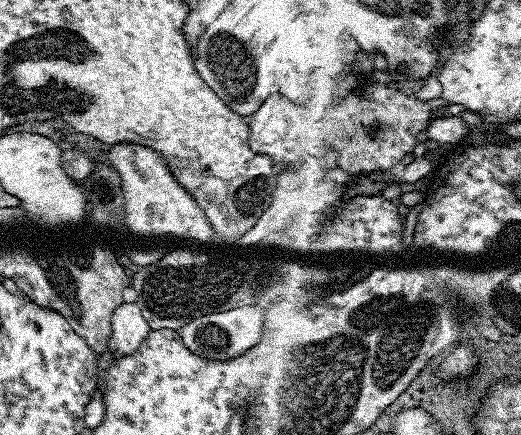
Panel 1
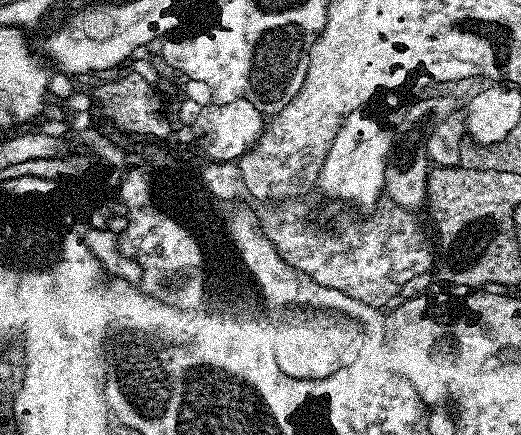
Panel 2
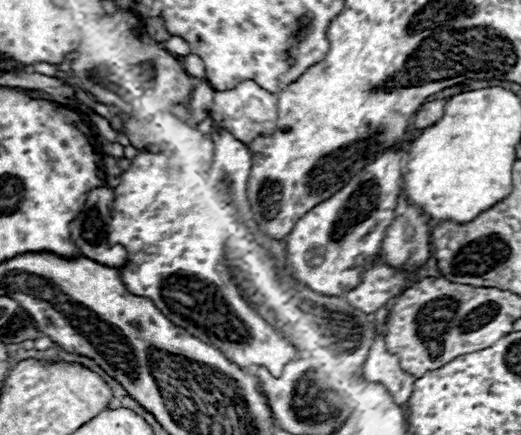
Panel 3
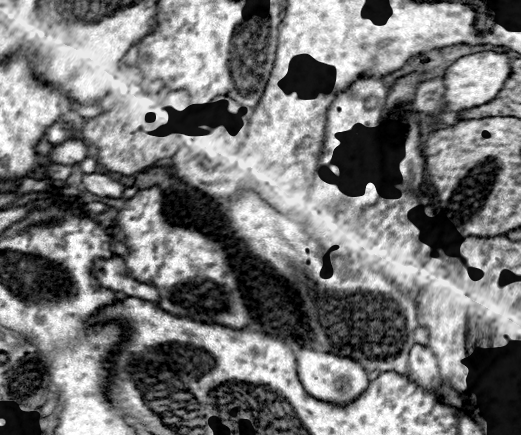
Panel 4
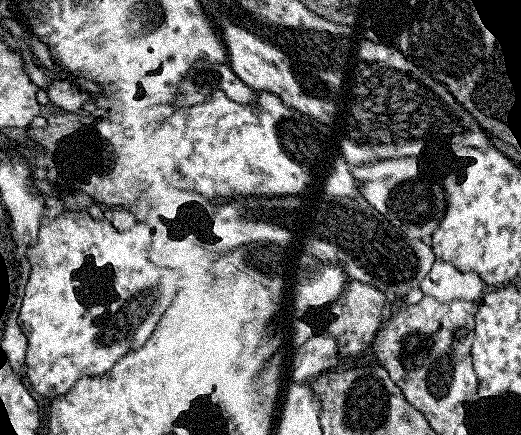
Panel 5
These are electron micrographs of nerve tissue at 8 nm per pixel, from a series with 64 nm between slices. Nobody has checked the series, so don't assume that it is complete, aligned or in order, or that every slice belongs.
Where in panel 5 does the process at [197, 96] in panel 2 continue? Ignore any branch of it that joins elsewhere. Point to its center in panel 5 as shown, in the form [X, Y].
[122, 219]

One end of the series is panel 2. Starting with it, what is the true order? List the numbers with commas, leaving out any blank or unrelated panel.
2, 4, 1, 5, 3

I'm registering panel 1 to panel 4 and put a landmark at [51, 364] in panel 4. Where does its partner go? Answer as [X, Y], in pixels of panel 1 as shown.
[489, 302]

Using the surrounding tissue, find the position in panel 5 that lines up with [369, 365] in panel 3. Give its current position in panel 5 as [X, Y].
[436, 269]

